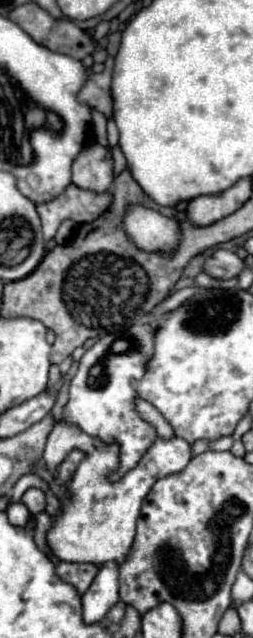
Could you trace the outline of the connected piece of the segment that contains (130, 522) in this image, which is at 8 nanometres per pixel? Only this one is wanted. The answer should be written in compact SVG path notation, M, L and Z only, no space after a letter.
M58 422L54 426L42 454L48 472L56 476L58 466L66 460L66 454L70 454L72 450L82 450L84 458L78 464L76 472L64 482L64 488L68 490L70 496L66 500L60 500L62 508L58 514L52 516L52 526L46 534L48 546L52 554L64 562L122 564L132 550L132 542L136 536L136 520L146 494L150 492L156 480L170 474L178 474L188 466L192 458L190 444L182 438L172 440L156 438L154 444L148 448L148 452L138 462L138 466L126 472L126 476L118 482L106 480L106 472L118 468L118 446L106 446L100 440L94 440L88 434L80 432L76 426L68 426L64 422Z

